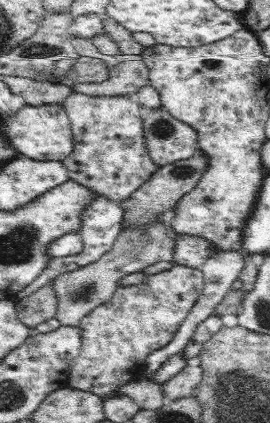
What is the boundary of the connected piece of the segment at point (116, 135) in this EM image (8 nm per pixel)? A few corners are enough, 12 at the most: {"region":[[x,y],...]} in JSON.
{"region":[[72,93],[71,180],[123,202],[160,169],[133,96]]}

